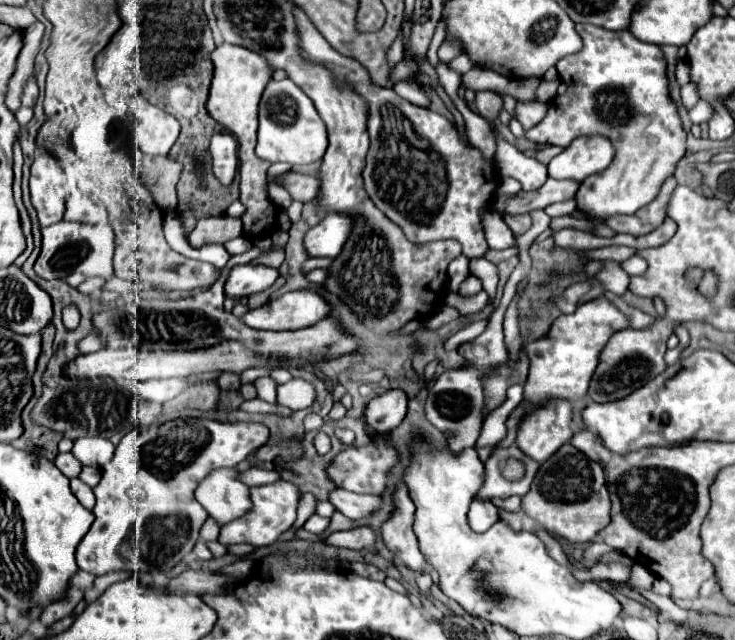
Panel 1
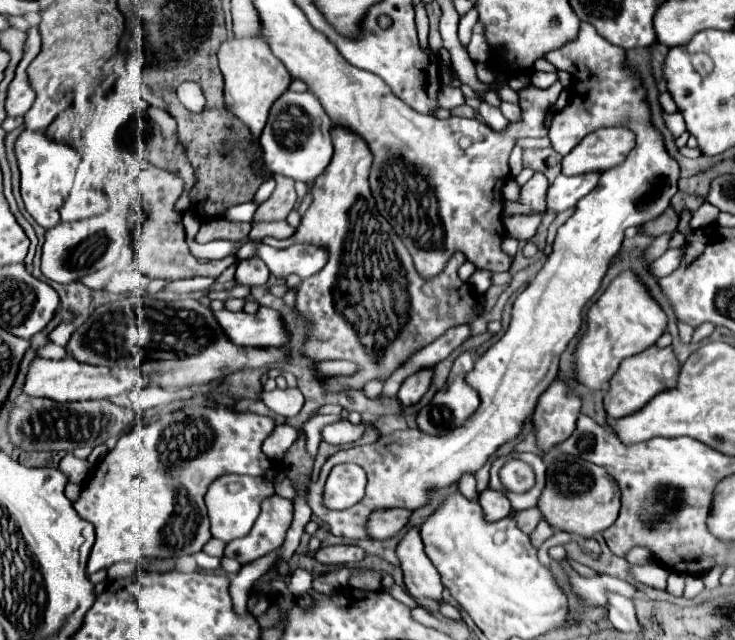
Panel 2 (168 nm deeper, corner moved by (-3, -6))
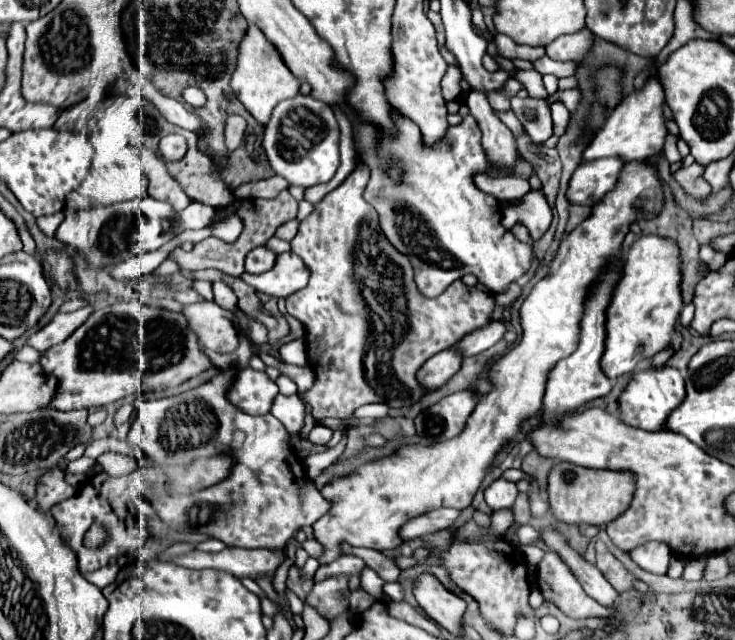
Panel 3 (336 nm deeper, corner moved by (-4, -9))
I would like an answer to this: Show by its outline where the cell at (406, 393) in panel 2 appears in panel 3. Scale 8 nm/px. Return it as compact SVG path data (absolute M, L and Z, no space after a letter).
M443 349L437 355L433 355L417 373L419 383L425 389L437 389L443 387L459 369L461 369L463 355L459 349Z

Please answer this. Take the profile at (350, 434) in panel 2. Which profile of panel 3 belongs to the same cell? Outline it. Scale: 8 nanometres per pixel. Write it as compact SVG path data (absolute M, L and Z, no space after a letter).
M315 425L311 429L311 433L309 433L309 441L315 443L315 445L325 445L331 439L331 433L333 431L327 429L327 427L323 427L323 425Z

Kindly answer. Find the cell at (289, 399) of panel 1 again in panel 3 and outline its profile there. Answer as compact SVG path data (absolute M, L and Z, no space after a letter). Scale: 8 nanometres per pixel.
M279 395L273 403L271 413L285 425L289 433L299 433L303 427L303 417L305 417L305 407L303 401L297 395Z

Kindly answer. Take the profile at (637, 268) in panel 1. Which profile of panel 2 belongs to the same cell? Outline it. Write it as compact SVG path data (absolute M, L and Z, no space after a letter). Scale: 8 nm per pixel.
M674 248L674 250L666 250L664 256L660 256L658 260L654 260L650 264L650 272L656 278L662 278L662 276L668 276L670 272L674 272L678 266L680 266L680 250Z

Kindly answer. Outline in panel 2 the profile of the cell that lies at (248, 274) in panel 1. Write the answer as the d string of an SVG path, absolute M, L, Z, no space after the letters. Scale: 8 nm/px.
M252 256L252 258L242 260L238 264L236 282L242 286L248 286L248 288L264 286L268 282L268 278L270 278L270 270L266 268L266 264L258 256Z

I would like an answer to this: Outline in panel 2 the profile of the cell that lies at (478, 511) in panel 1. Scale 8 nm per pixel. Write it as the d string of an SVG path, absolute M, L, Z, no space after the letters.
M486 488L480 494L480 506L484 510L484 520L486 522L502 520L512 512L512 506L510 506L508 498L504 496L504 492L496 492L496 490L490 490L490 488Z

